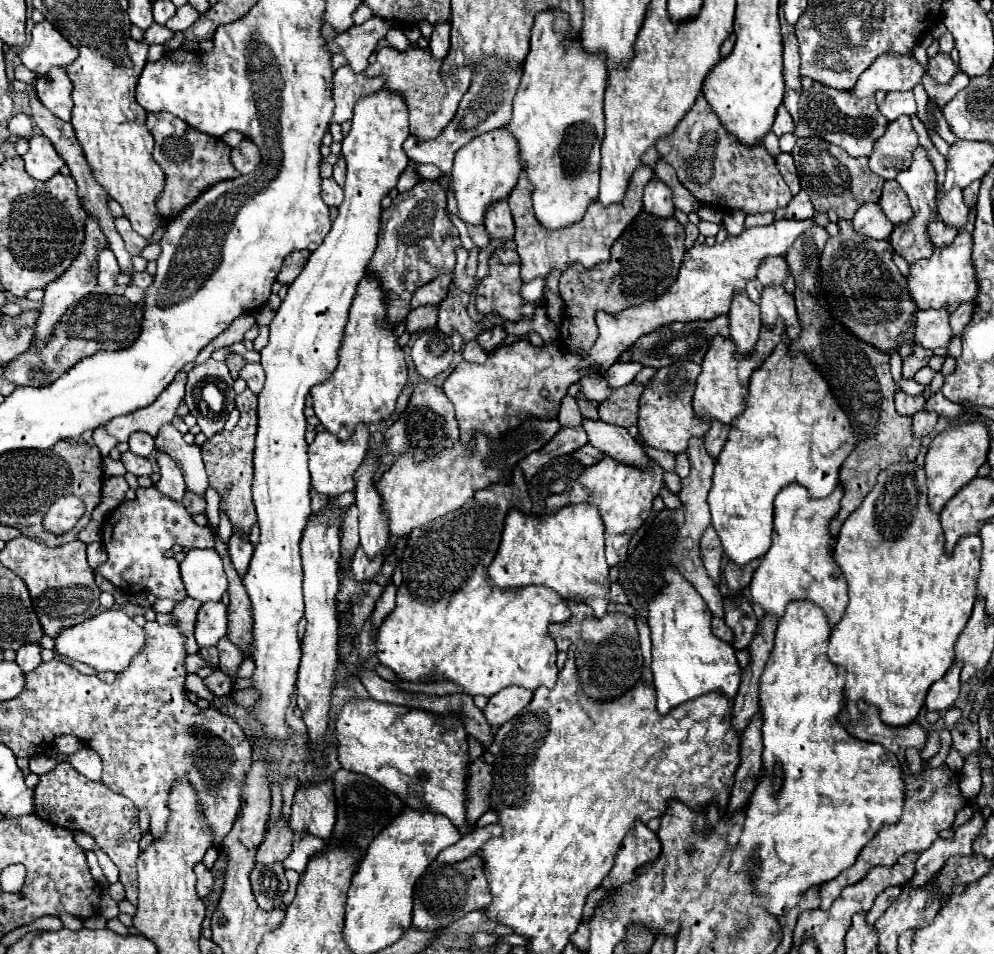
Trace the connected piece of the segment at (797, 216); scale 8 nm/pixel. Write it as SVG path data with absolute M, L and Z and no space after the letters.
M800 190L788 204L788 208L776 210L776 218L786 218L786 220L808 220L814 216L814 206L804 190Z

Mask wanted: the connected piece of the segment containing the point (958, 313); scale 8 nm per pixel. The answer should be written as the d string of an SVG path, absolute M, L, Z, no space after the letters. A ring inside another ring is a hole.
M972 300L972 302L960 304L960 306L952 312L952 316L950 316L950 326L952 326L952 332L954 332L954 334L960 334L960 332L966 328L966 324L968 324L970 318L972 318L970 312L974 312L974 310L976 310L976 302Z

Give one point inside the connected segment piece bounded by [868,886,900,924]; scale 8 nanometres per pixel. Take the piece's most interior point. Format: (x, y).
(889, 895)

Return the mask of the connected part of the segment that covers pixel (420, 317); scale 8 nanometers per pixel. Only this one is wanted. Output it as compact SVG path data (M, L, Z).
M426 304L426 306L420 306L410 312L410 316L406 318L406 330L410 334L414 334L418 330L426 330L426 328L436 326L436 320L438 320L438 306Z

